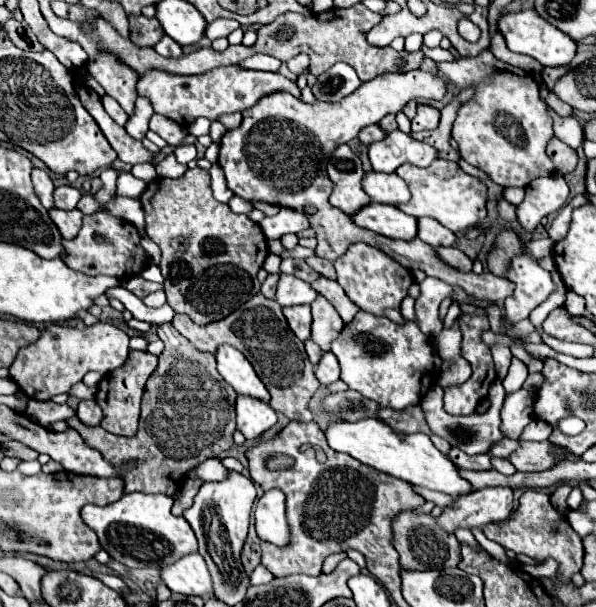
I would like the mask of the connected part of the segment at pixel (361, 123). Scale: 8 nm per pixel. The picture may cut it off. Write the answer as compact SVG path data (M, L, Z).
M424 70L376 76L374 80L364 82L356 92L352 92L350 96L346 96L336 104L330 102L306 104L300 98L294 98L292 94L270 94L270 98L264 98L264 102L252 106L252 110L242 112L244 120L240 128L228 130L222 136L218 164L226 174L228 188L244 200L268 202L274 206L292 208L296 212L302 212L308 206L312 206L316 212L306 214L306 218L312 230L316 232L316 240L318 240L316 256L334 262L338 256L342 256L348 250L348 246L356 242L366 242L370 246L376 246L378 250L382 250L384 254L388 254L408 270L420 268L428 276L440 278L448 284L462 286L468 292L468 296L476 300L502 304L504 298L508 298L514 292L514 282L510 282L508 278L500 278L494 274L474 274L474 272L462 274L458 270L452 270L450 266L444 266L444 262L436 258L434 248L422 242L420 238L412 242L392 242L392 238L384 238L380 234L374 234L372 230L360 228L358 224L352 222L348 214L334 208L328 200L334 190L334 184L326 176L324 168L328 164L328 158L332 156L332 150L356 138L364 126L378 124L390 112L392 114L400 112L410 100L416 98L440 100L444 94L446 94L446 82Z

